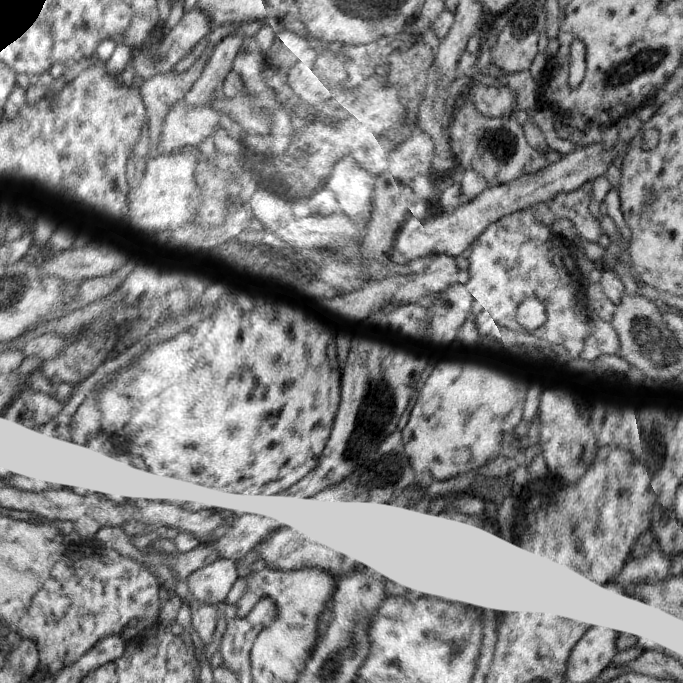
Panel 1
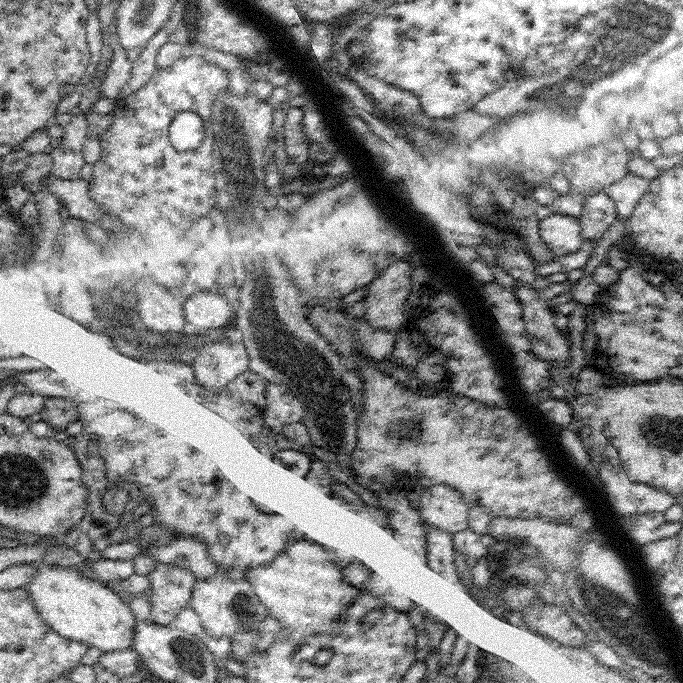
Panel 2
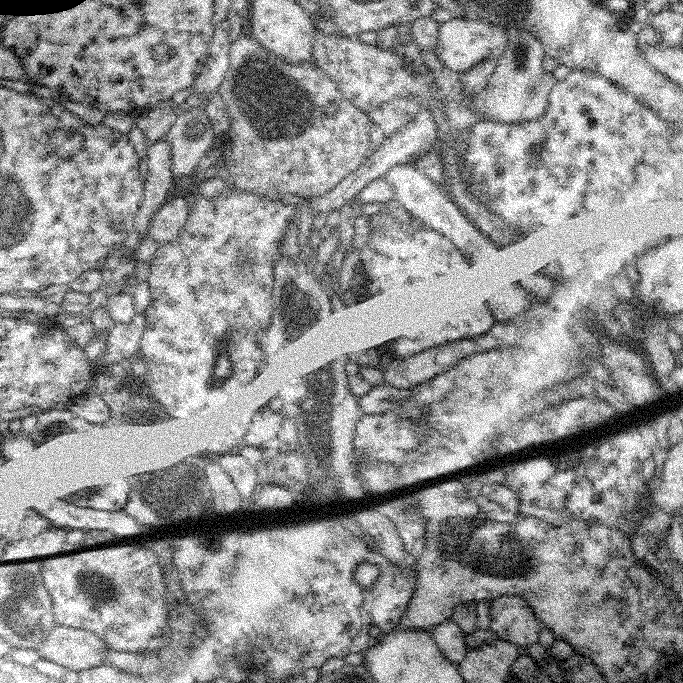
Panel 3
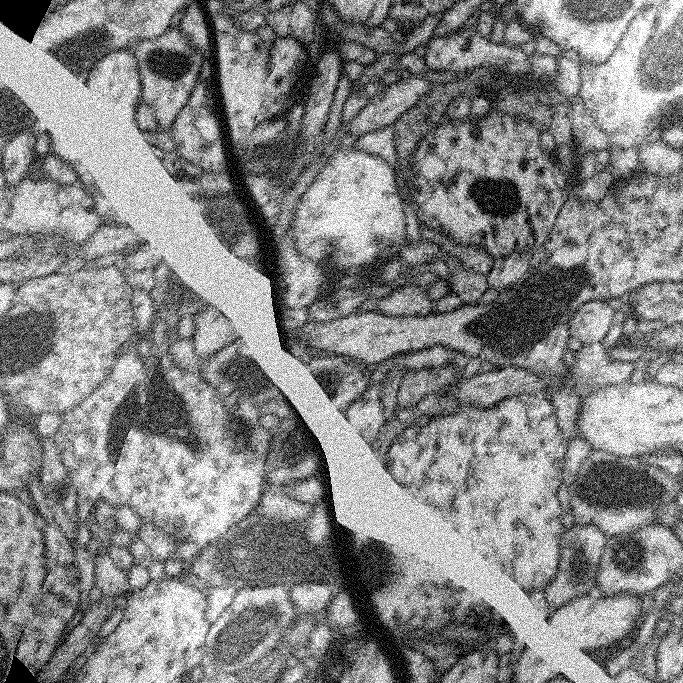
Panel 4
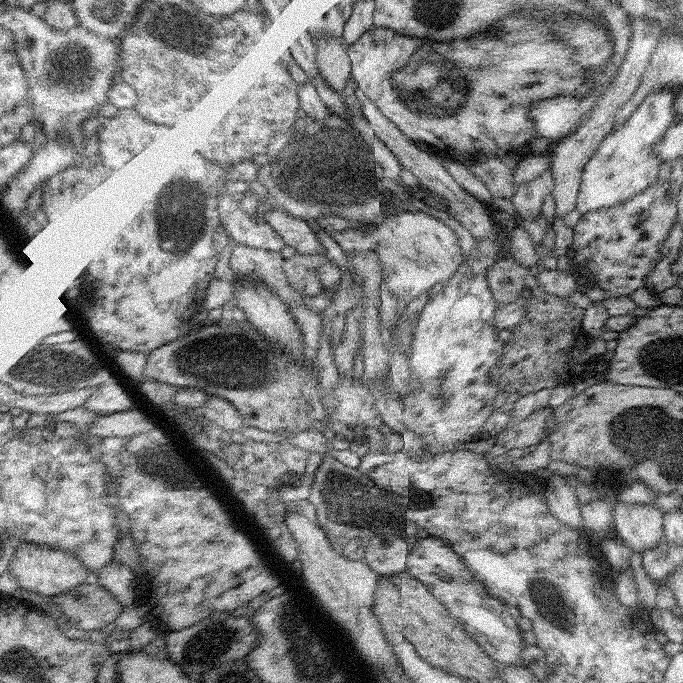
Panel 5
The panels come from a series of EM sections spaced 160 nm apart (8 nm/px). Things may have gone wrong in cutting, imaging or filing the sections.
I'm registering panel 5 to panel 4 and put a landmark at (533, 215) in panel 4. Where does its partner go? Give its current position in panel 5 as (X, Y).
(439, 434)

